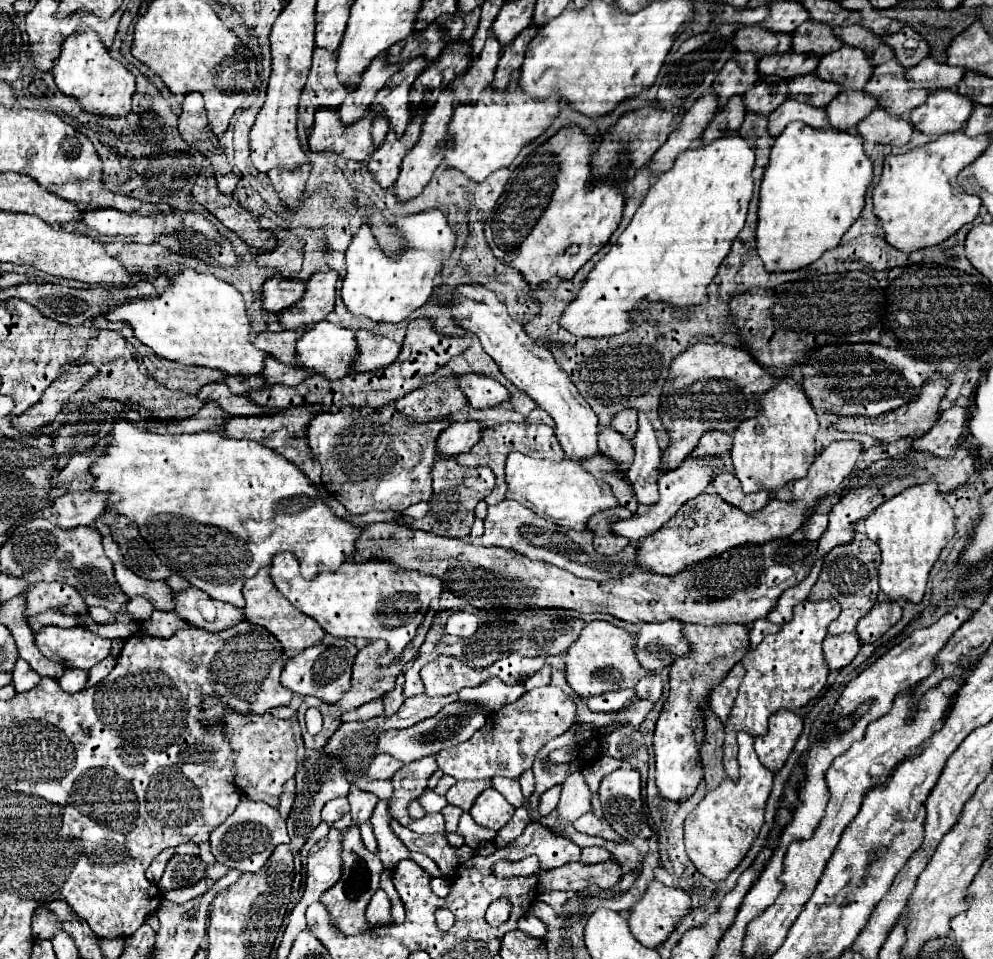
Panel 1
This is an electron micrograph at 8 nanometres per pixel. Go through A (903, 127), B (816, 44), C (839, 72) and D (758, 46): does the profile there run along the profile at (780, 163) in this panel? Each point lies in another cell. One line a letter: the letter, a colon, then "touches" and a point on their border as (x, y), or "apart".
A: touches (859, 135)
B: apart
C: apart
D: apart

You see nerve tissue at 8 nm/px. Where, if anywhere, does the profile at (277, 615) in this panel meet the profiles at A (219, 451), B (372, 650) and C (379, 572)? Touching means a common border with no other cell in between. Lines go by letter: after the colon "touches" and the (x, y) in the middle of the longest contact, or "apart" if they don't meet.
A: touches (247, 579)
B: apart
C: touches (292, 604)

